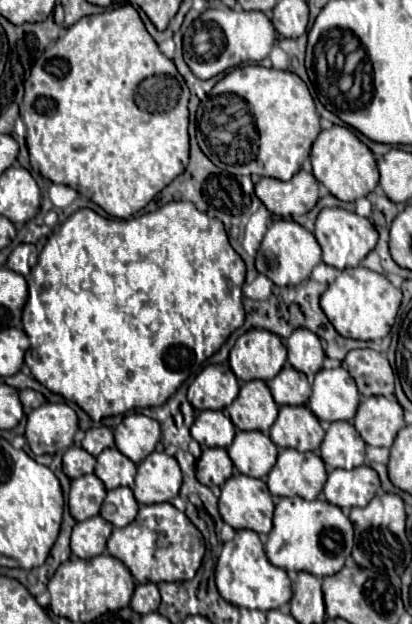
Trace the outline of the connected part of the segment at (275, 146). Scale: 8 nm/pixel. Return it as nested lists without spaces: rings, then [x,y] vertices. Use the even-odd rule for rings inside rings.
[[[248,64],[228,72],[222,80],[216,82],[210,94],[212,92],[214,96],[238,94],[248,102],[254,116],[259,134],[259,149],[256,157],[248,164],[250,172],[240,175],[276,178],[284,182],[290,180],[308,158],[310,146],[320,134],[320,116],[302,78],[294,72]]]

